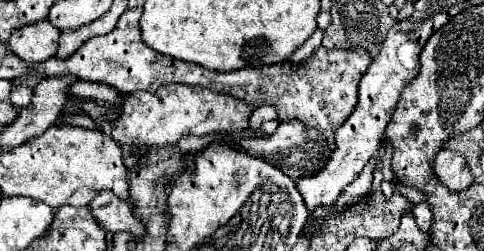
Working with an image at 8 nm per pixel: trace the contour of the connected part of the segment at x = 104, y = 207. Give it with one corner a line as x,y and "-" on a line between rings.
102,191
102,195
96,195
90,203
90,213
110,235
120,231
132,235
142,233
142,223
132,215
132,199
122,201
112,191

